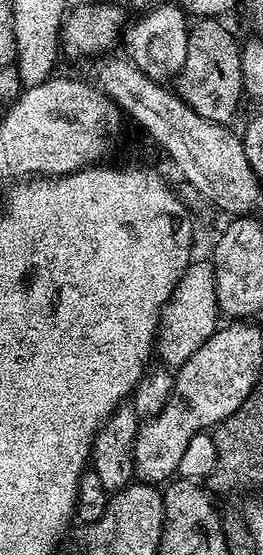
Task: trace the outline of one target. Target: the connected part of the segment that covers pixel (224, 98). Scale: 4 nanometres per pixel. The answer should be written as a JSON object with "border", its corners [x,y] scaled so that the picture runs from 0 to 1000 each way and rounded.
{"border":[[[772,34],[722,47],[711,68],[719,85],[703,92],[703,121],[681,130],[673,141],[673,166],[696,177],[696,184],[722,193],[753,211],[776,211],[783,218],[806,218],[829,225],[875,227],[878,211],[909,204],[909,180],[928,180],[932,162],[924,157],[924,130],[916,128],[916,81],[871,54],[848,47],[852,40],[833,34]]]}

